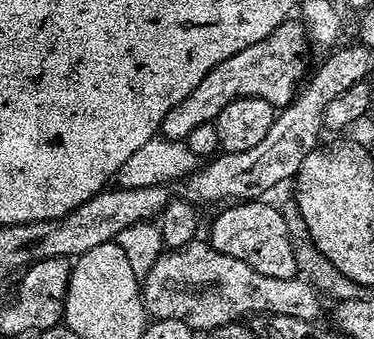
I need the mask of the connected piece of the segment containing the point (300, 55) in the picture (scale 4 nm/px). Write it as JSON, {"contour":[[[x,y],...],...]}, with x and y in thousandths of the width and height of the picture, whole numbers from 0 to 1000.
{"contour":[[[767,53],[741,71],[717,100],[717,112],[695,112],[695,124],[674,124],[652,147],[620,159],[620,171],[599,171],[545,230],[535,230],[535,254],[503,277],[433,351],[430,398],[449,413],[495,416],[524,372],[564,363],[610,313],[610,301],[639,295],[647,283],[682,283],[706,289],[730,307],[735,322],[751,324],[786,292],[813,227],[821,221],[818,201],[818,77],[805,56]]]}

